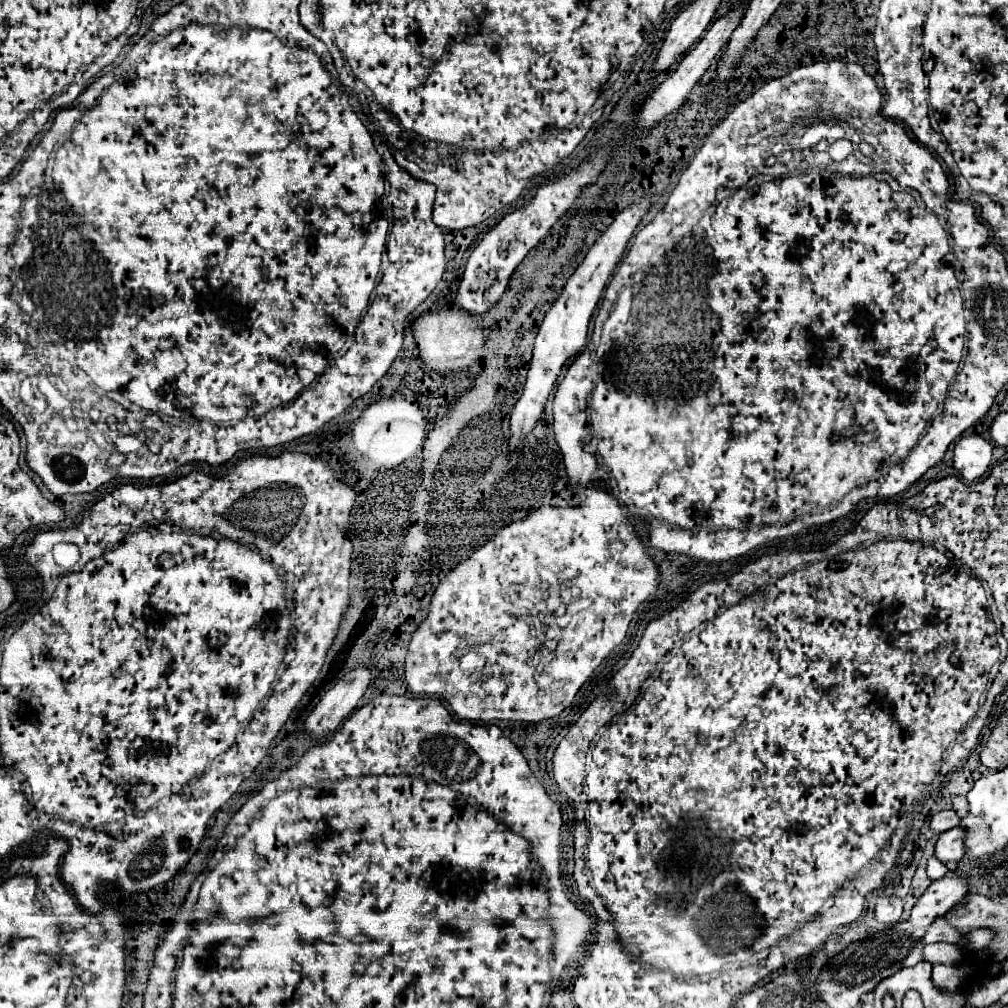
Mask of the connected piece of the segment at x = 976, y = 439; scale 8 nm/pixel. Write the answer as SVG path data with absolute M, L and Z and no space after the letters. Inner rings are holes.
M980 435L962 437L954 447L954 467L964 481L976 481L990 465L992 445Z

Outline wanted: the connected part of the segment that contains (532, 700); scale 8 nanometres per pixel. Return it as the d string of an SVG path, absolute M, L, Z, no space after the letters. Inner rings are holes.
M588 487L582 495L576 497L576 505L552 505L550 499L534 499L534 507L526 517L512 521L504 525L498 535L488 539L482 547L478 547L468 559L458 563L446 579L442 579L432 595L430 603L430 613L428 617L420 623L420 627L414 631L408 655L406 655L406 665L404 665L404 677L408 683L408 689L416 695L438 695L446 699L450 705L452 713L458 719L464 721L476 721L476 723L492 723L492 721L524 721L524 723L540 723L544 719L560 715L574 699L574 695L580 691L580 687L592 677L596 667L612 653L616 645L622 643L626 637L628 625L636 613L636 607L640 607L650 595L658 591L660 585L660 573L652 561L652 557L646 553L642 545L642 537L638 529L628 521L624 509L620 503L606 493L602 487ZM550 617L550 625L544 625L542 619ZM552 639L550 647L546 647L546 641Z

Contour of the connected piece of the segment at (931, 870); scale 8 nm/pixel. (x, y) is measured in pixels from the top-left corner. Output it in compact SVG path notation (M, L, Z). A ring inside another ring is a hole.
M930 857L930 859L928 859L928 865L926 865L926 875L928 875L932 881L936 881L936 879L940 879L944 873L948 873L946 865L940 863L936 857Z

